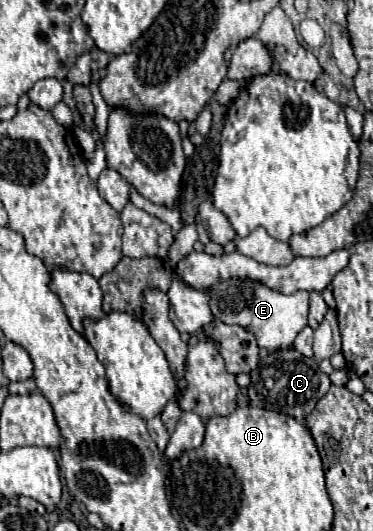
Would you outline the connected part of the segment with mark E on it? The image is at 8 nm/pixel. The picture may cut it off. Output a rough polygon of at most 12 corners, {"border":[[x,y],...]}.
{"border":[[228,279],[208,291],[212,315],[260,349],[290,347],[308,323],[308,293]]}

